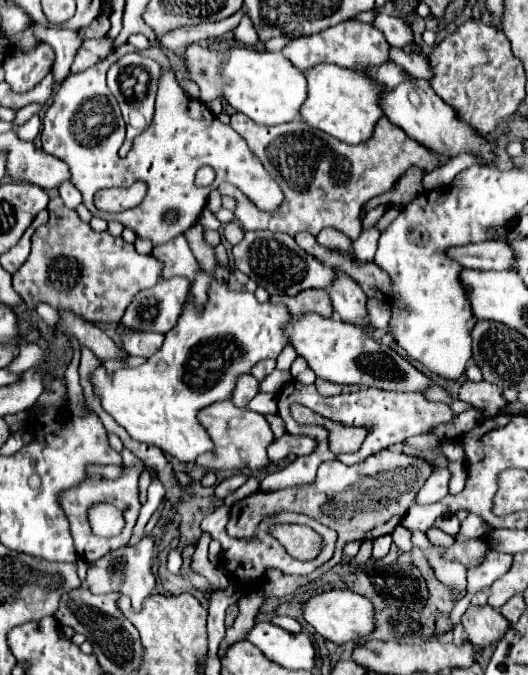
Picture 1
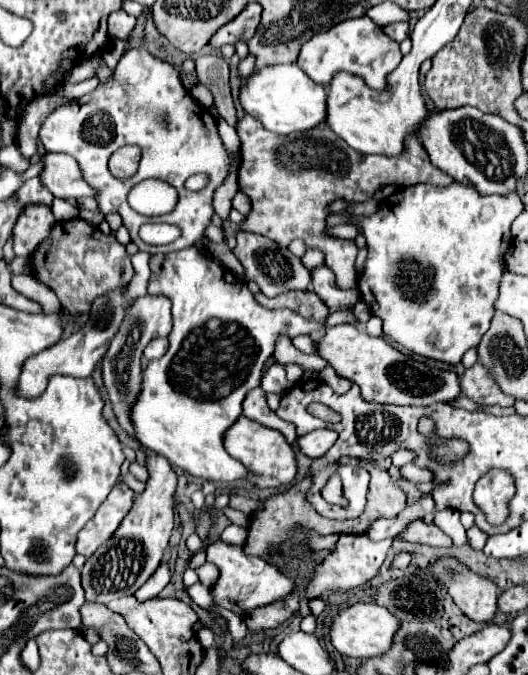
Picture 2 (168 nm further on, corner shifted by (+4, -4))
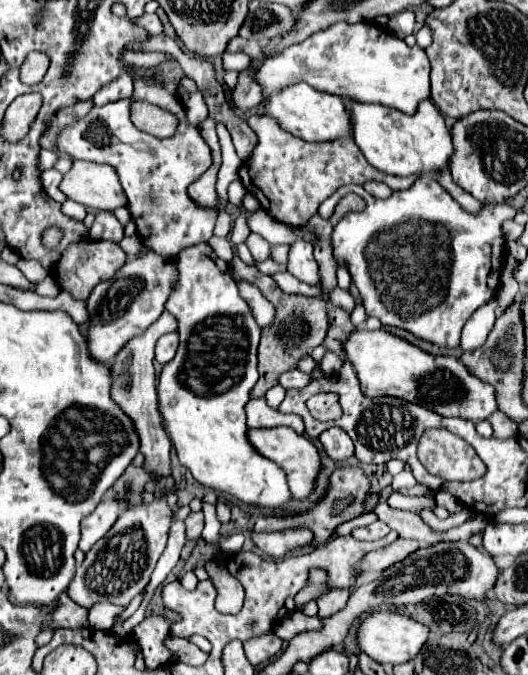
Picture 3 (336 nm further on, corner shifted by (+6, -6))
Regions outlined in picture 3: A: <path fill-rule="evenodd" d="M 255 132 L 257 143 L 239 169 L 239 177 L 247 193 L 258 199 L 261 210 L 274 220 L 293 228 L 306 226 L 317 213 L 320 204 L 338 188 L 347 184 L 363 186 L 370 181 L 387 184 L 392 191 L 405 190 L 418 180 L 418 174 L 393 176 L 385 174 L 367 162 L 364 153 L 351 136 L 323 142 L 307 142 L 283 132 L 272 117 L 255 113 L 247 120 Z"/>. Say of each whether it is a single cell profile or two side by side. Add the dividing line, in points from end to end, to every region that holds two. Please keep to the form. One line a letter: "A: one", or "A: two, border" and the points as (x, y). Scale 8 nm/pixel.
A: one

